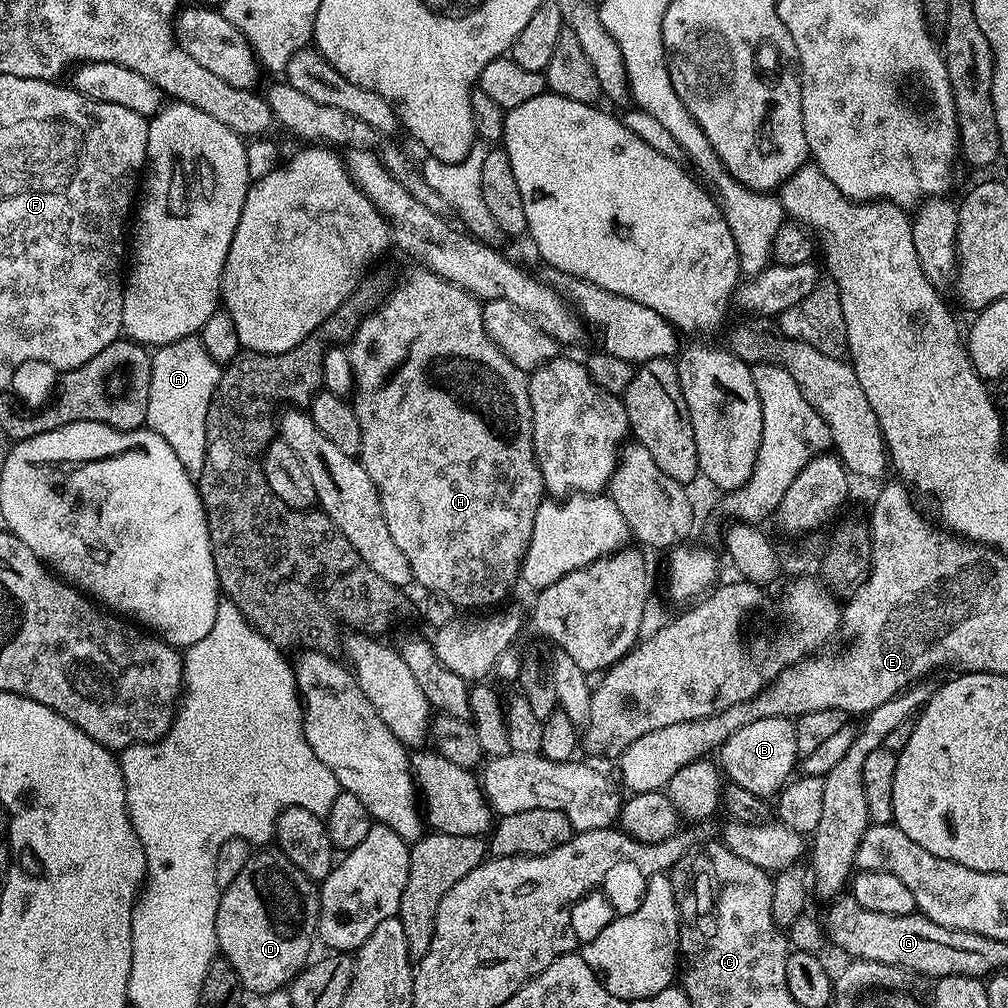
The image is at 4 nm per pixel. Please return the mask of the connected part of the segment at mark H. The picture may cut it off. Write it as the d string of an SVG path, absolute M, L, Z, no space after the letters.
M412 266L405 274L404 281L391 292L392 289L383 297L379 306L371 309L361 319L346 348L354 385L350 403L360 427L358 459L366 474L370 474L370 482L374 482L378 490L378 498L382 502L382 518L386 518L386 530L390 530L390 538L394 538L398 550L406 554L413 581L417 585L420 583L425 588L425 593L442 594L450 598L450 602L454 602L457 609L488 610L493 606L503 605L503 600L511 594L516 580L518 584L521 579L520 567L524 565L524 551L528 548L534 530L534 514L538 514L538 506L546 499L542 470L538 466L534 450L529 373L514 366L514 362L510 362L510 358L502 354L490 334L486 334L486 326L480 313L481 301L462 290L462 286L446 282L446 278L434 274L429 268Z

